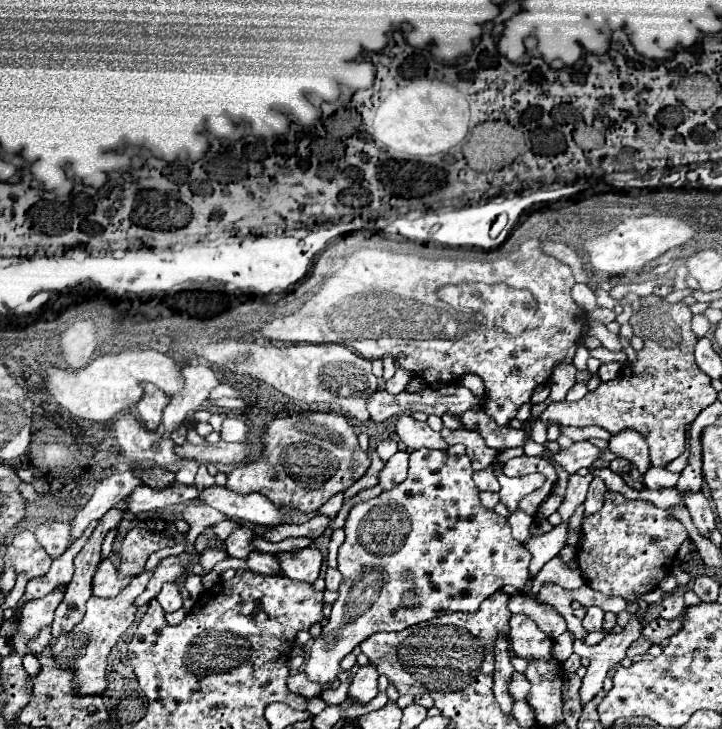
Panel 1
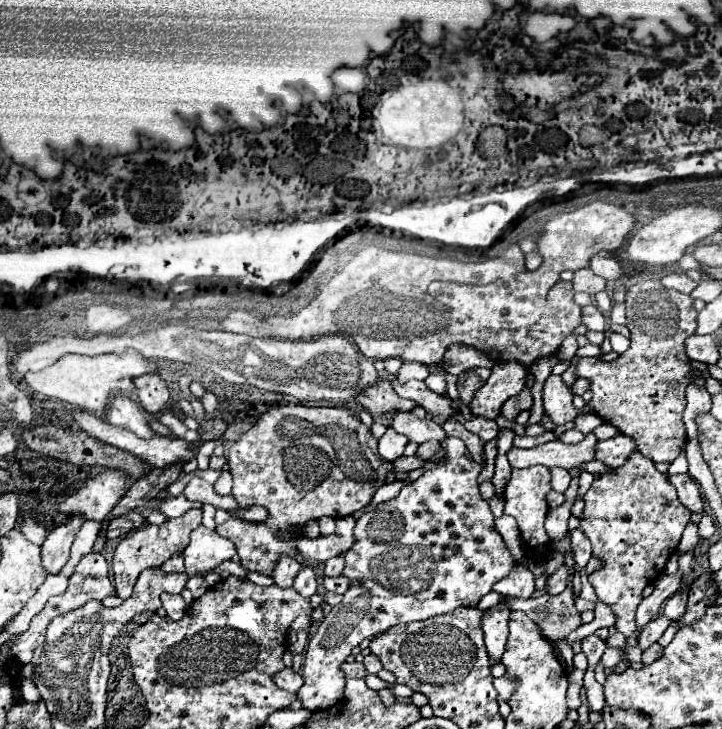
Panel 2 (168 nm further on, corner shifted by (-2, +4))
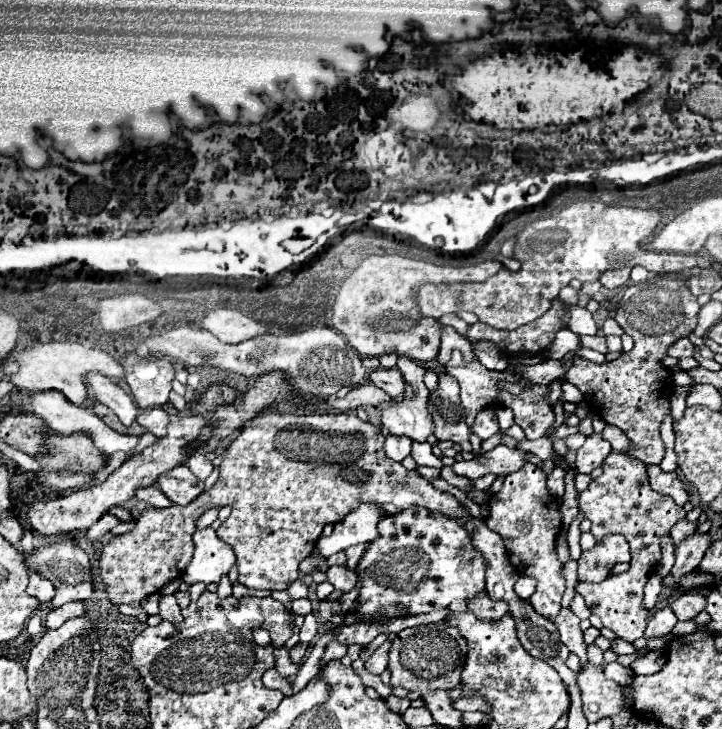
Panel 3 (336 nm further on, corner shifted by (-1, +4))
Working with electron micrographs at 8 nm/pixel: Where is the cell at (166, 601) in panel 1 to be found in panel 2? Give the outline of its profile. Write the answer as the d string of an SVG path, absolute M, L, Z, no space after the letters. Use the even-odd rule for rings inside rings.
M163 593L161 595L161 603L163 603L163 609L167 611L167 617L173 619L173 621L179 621L183 615L185 615L185 601L181 595L171 595L171 593Z

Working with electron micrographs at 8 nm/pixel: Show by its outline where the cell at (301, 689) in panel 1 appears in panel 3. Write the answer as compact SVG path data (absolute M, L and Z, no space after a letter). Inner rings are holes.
M268 669L268 671L264 673L264 677L262 677L262 683L264 683L266 687L270 687L270 689L282 691L284 695L292 695L292 683L290 683L286 677L278 675L276 669Z

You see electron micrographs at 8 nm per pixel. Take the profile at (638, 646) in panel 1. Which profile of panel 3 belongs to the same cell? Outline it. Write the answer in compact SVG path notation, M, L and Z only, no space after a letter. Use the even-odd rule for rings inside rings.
M666 605L666 607L660 607L660 609L656 609L654 615L650 617L644 637L650 639L650 637L662 637L662 635L668 635L668 633L674 629L676 621L678 621L678 619L676 619L674 611L672 611L668 605Z

